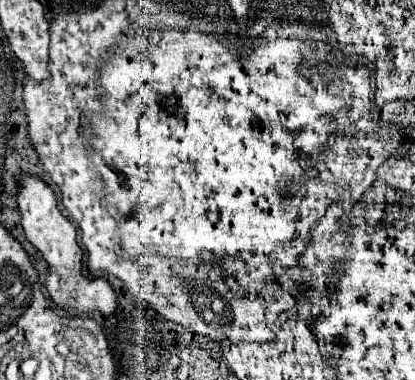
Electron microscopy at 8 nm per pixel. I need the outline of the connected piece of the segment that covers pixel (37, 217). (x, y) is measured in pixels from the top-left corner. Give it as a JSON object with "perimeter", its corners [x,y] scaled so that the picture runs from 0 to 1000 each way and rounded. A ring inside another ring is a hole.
{"perimeter":[[[58,463],[48,474],[43,542],[53,558],[53,595],[63,626],[82,642],[82,653],[116,689],[116,732],[111,758],[125,795],[169,832],[202,832],[222,821],[241,821],[246,832],[270,832],[284,811],[284,779],[255,732],[202,732],[198,711],[198,658],[183,637],[178,595],[149,568],[135,537],[130,505],[87,463]]]}

